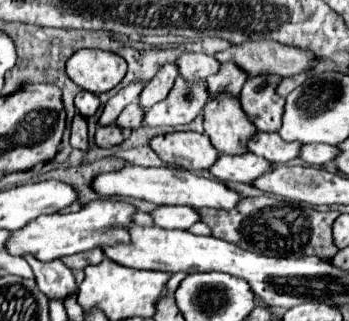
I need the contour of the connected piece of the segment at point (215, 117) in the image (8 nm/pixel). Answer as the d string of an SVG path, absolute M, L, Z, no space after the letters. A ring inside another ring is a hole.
M219 94L205 106L205 134L219 154L245 154L247 138L255 134L255 126L249 122L237 98Z

